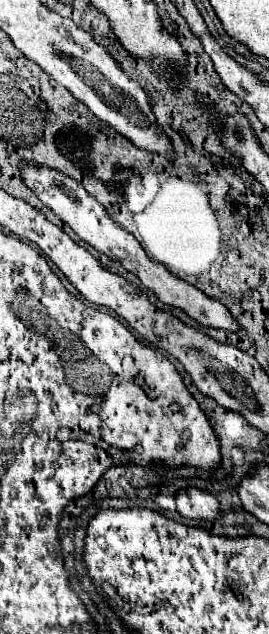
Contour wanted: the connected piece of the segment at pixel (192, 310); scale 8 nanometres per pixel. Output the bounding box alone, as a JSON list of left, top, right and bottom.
[23,165,239,333]

